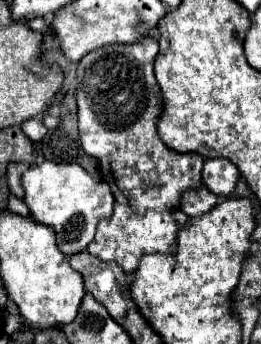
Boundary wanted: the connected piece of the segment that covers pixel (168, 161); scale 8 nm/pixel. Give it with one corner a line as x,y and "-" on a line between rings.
146,36
138,44
112,44
108,48
96,48
84,56
78,64
78,128
80,142
86,154
98,158
100,174
110,184
114,194
114,212
108,220
100,220
100,228
92,244
88,244
88,252
104,262
116,262
124,268
124,272
136,272
144,254
160,252
160,254
176,254
176,238
180,232
178,222
174,220
172,210
180,208
182,194
186,190
198,190
202,186
200,172
204,158
196,154
178,154
172,152
156,132
156,116
160,116
160,108
164,108
164,100
160,96
160,86
154,76
154,60
158,56
158,42

